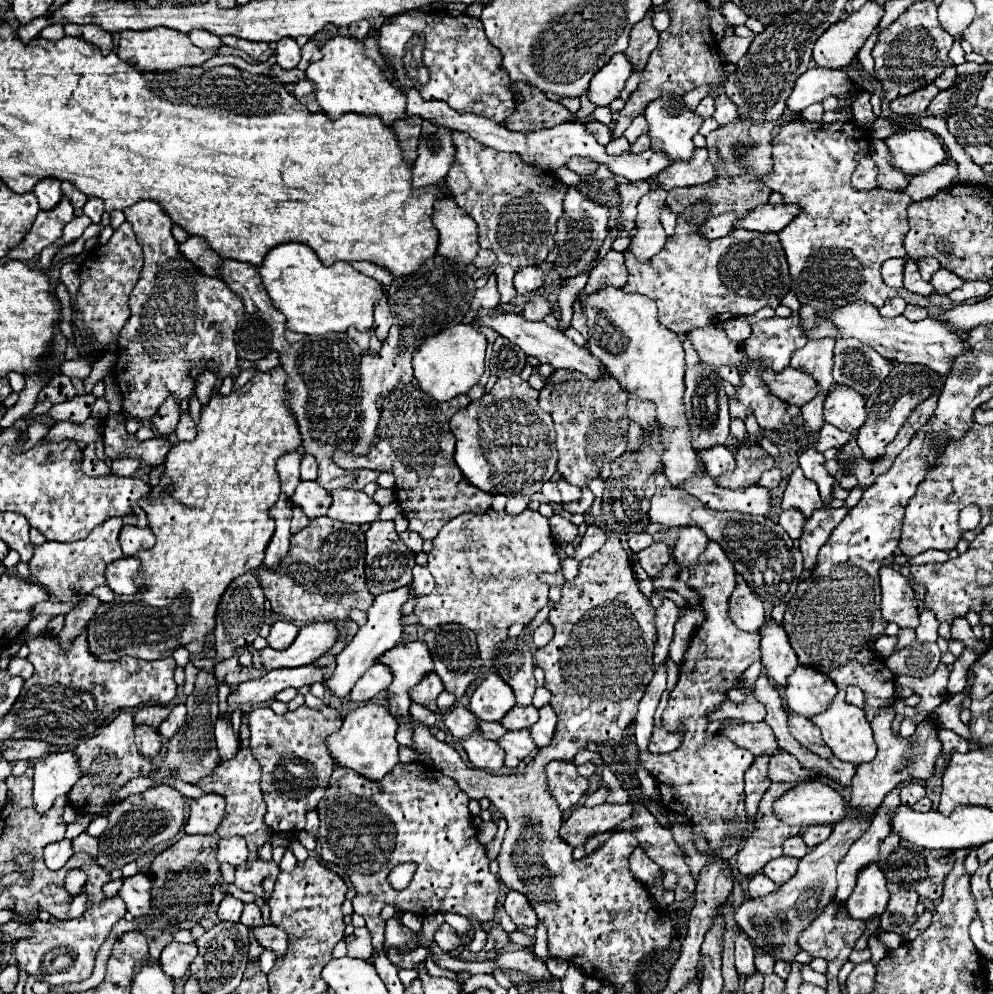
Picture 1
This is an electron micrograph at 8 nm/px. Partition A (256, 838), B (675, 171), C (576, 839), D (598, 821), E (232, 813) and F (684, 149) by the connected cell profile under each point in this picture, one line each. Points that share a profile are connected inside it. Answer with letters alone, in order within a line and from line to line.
A E
B
C D
F

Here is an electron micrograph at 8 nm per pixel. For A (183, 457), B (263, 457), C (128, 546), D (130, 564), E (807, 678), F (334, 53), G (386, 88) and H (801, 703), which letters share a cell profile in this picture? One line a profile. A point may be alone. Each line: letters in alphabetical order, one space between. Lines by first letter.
A B
C
D
E H
F G

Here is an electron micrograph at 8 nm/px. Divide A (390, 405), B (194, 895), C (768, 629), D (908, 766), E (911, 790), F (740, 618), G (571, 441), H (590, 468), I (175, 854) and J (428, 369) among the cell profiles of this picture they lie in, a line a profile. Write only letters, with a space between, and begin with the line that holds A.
A
B I
C
D
E
F
G H
J

